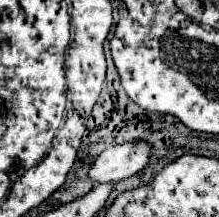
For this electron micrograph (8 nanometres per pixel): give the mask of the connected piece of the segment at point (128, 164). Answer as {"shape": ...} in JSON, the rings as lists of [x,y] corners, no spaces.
{"shape":[[[131,141],[105,149],[89,169],[89,177],[95,183],[117,183],[131,177],[147,165],[151,149],[149,141]]]}

